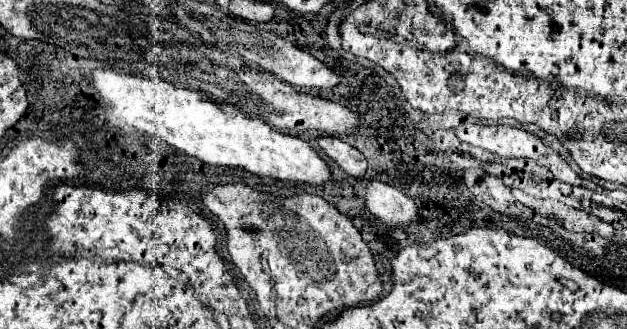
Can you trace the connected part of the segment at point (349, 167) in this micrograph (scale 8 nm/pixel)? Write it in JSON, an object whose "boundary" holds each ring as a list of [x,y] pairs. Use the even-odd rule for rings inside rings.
{"boundary":[[[320,136],[320,138],[316,138],[316,144],[346,174],[350,174],[354,178],[364,178],[364,172],[366,172],[368,164],[366,164],[366,158],[354,146],[342,142],[336,136]]]}

